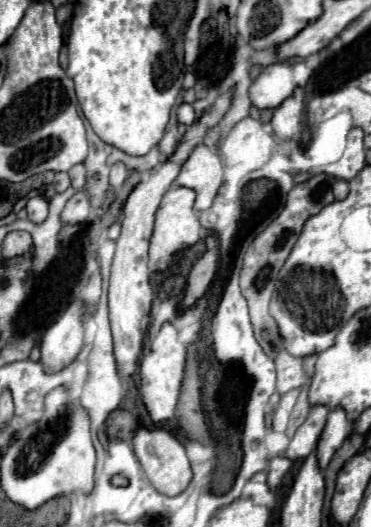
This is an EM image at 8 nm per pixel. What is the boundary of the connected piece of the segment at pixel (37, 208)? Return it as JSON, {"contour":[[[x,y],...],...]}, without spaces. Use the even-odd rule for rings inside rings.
{"contour":[[[32,196],[26,202],[26,212],[32,222],[42,222],[48,216],[48,202],[42,196]]]}

